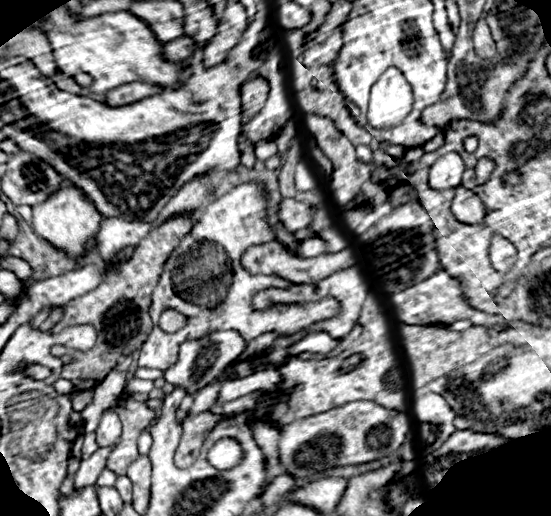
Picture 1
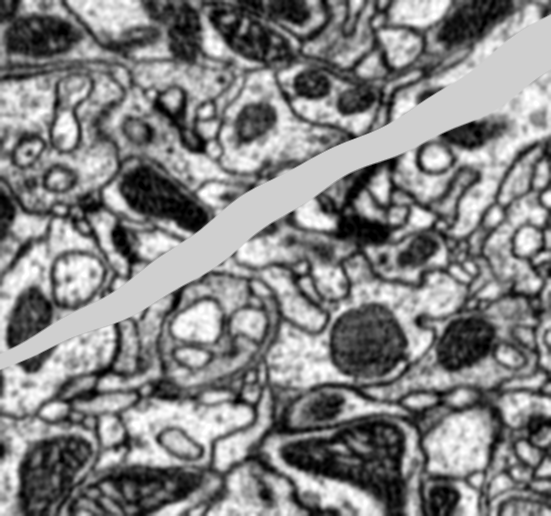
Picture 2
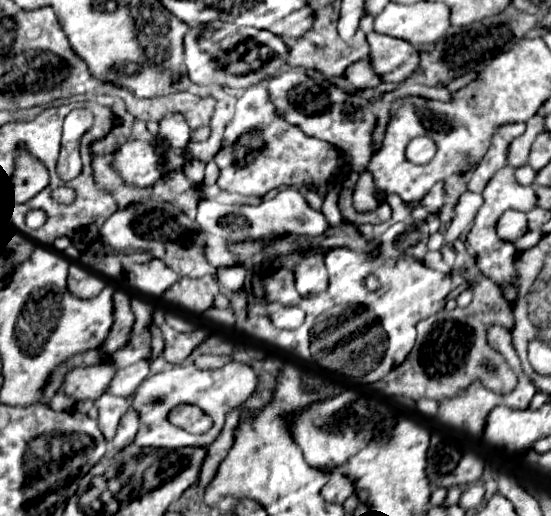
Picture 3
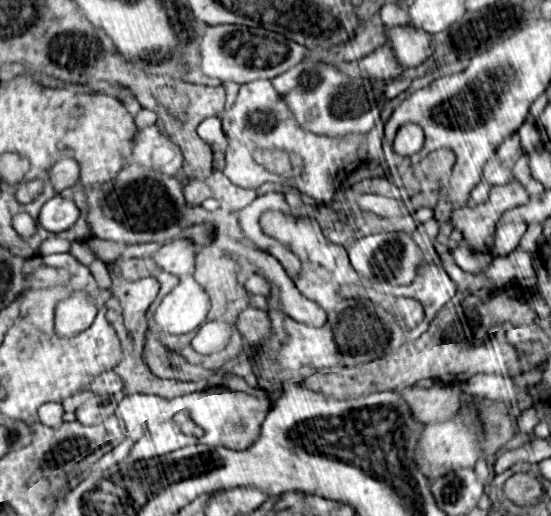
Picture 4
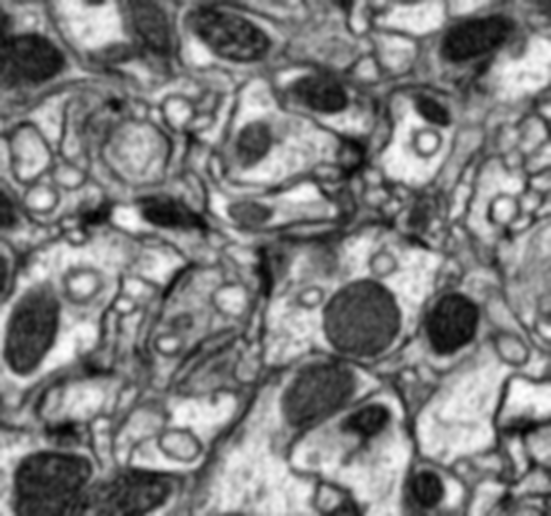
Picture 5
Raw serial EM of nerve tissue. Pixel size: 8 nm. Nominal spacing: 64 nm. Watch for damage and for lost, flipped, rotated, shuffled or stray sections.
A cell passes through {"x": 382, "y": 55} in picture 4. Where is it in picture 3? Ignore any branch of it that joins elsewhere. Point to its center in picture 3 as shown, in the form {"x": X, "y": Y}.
{"x": 360, "y": 74}

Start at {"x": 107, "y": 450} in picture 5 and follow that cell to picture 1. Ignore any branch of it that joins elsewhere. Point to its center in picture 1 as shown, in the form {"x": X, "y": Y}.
{"x": 288, "y": 15}

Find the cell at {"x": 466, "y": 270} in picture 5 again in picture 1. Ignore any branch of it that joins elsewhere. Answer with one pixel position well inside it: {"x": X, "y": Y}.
{"x": 117, "y": 308}

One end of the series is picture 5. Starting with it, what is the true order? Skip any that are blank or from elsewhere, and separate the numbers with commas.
5, 3, 2, 1, 4

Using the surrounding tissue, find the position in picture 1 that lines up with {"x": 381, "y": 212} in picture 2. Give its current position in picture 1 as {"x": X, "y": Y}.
{"x": 251, "y": 382}

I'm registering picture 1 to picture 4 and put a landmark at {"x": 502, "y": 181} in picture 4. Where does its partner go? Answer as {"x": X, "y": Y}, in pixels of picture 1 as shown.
{"x": 130, "y": 467}

